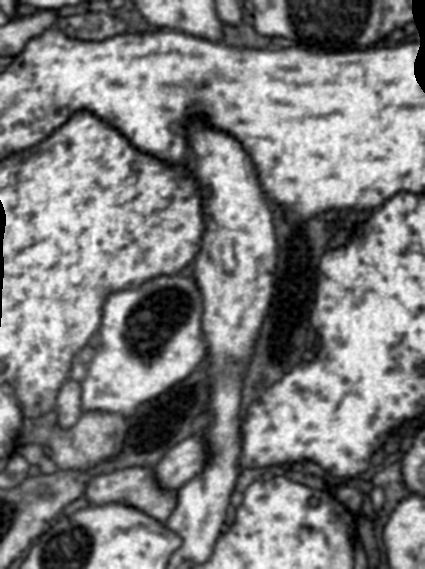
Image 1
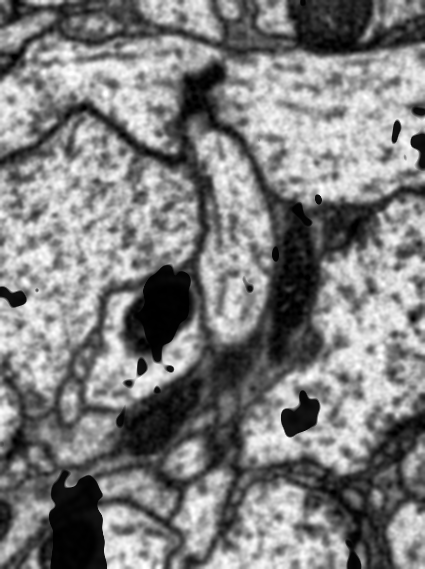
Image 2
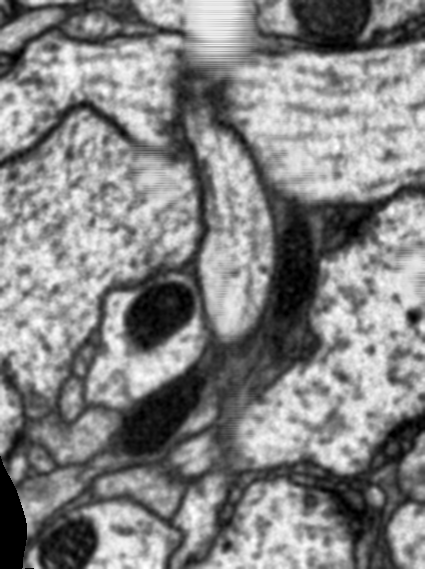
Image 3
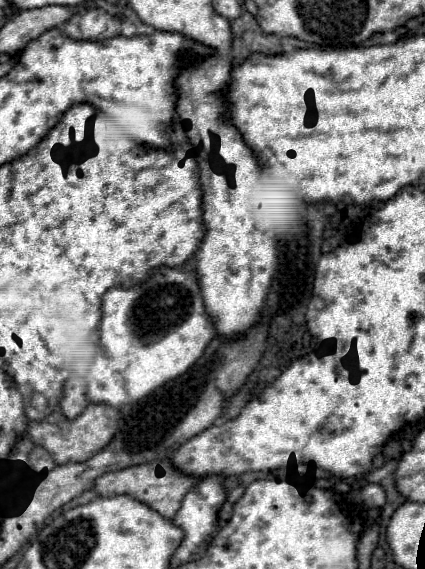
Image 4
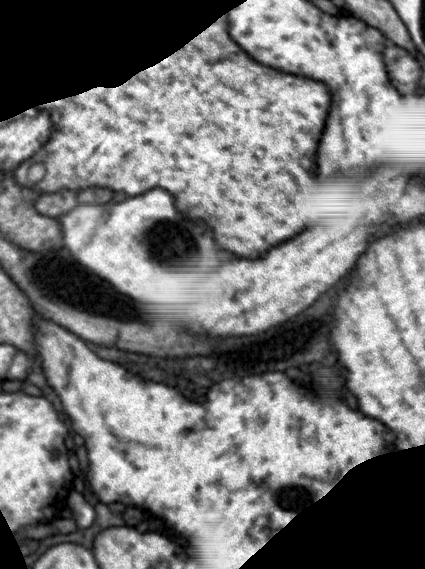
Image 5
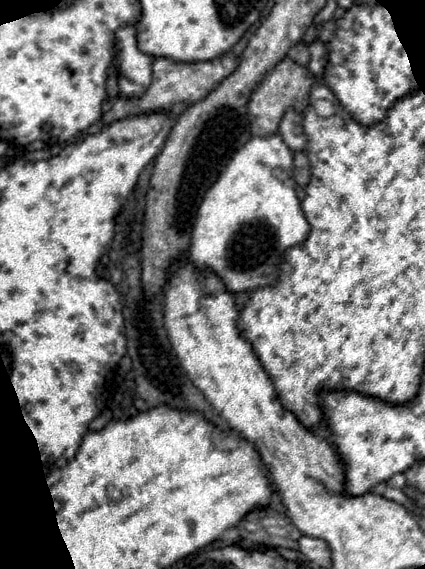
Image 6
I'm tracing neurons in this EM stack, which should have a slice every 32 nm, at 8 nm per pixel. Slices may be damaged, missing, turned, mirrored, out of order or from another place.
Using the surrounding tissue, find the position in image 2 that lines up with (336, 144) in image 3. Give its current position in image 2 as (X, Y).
(336, 144)

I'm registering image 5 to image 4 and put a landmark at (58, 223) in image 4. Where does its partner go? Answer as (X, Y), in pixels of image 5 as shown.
(207, 118)

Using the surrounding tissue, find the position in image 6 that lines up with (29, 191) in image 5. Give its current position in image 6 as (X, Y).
(305, 101)

